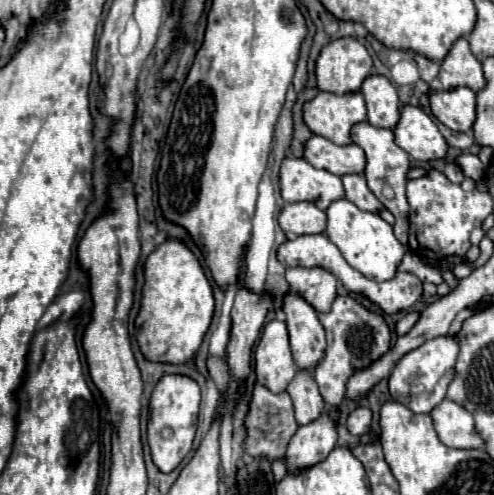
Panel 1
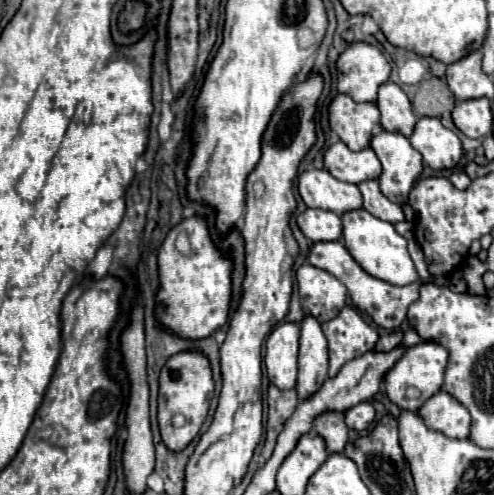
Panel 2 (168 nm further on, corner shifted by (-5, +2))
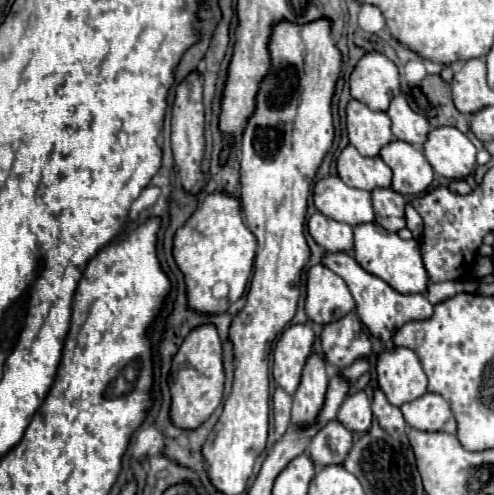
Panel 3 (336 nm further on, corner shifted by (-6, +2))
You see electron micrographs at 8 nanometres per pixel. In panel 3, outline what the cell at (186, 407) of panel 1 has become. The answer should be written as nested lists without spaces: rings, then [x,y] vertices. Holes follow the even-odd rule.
[[[199,325],[195,327],[179,353],[173,357],[171,373],[169,373],[169,387],[171,387],[171,419],[175,425],[183,425],[183,429],[195,429],[201,425],[221,403],[223,389],[225,389],[225,369],[223,369],[223,345],[215,325]]]

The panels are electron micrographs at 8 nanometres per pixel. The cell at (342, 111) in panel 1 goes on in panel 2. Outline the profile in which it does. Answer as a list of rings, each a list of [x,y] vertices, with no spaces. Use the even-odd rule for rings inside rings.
[[[338,93],[328,109],[330,129],[352,151],[368,147],[374,129],[378,127],[380,111],[376,103],[356,103],[348,95]]]

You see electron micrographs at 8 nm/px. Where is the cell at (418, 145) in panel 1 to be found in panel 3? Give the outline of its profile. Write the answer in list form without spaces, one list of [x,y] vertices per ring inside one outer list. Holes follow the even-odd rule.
[[[455,127],[431,129],[423,153],[435,173],[447,179],[465,179],[477,165],[475,145]]]

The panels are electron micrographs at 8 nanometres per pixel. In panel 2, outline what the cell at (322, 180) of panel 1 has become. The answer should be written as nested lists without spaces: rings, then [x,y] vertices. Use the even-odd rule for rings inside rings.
[[[308,169],[298,177],[298,193],[306,207],[346,213],[362,207],[362,195],[354,183],[334,179],[326,169]]]

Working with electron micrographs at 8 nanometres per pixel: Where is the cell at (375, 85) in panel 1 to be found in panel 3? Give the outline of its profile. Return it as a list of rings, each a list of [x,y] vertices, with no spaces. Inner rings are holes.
[[[403,95],[393,97],[387,115],[393,121],[393,135],[405,143],[421,147],[431,131],[431,123],[425,115],[415,113]]]

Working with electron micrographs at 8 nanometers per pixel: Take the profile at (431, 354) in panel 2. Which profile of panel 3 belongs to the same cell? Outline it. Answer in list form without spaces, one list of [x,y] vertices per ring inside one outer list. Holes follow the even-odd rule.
[[[393,347],[377,357],[377,383],[395,407],[427,393],[427,375],[419,357],[405,347]]]

